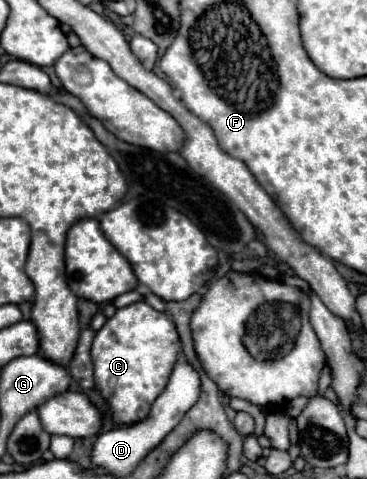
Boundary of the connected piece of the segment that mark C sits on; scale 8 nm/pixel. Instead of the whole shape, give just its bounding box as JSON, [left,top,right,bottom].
[90,302,180,424]

